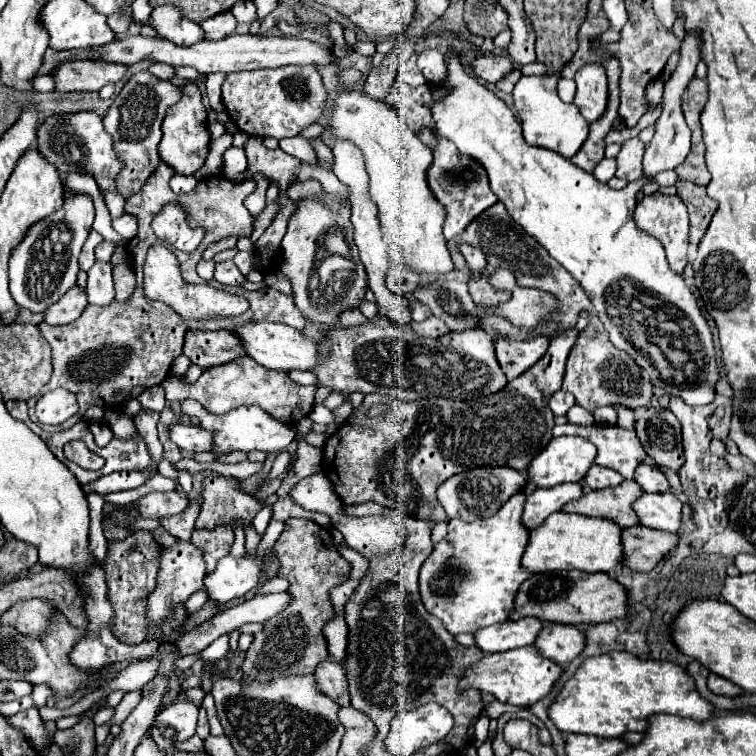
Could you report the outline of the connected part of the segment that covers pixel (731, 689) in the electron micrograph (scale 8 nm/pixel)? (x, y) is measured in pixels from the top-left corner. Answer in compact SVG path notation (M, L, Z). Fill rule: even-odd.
M718 674L708 676L708 688L710 688L710 692L722 694L722 696L728 696L728 698L736 698L736 696L744 694L744 690L740 686L732 684L730 680L726 680L726 678L718 676Z

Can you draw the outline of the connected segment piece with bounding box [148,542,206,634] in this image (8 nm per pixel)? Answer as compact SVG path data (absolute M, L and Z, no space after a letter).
M178 542L170 550L162 552L160 560L160 572L158 572L158 586L148 596L148 618L150 618L150 634L156 632L156 626L164 620L164 614L168 614L176 604L186 602L190 594L204 588L204 576L206 576L206 562L202 558L202 552L194 548L192 542Z

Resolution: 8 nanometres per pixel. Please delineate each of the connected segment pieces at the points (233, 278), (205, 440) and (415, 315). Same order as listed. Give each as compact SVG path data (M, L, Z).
M232 260L228 262L220 262L216 264L216 272L214 272L214 280L220 284L232 284L232 286L240 286L244 282L244 276L240 274L240 270L236 268L236 264Z
M184 424L170 426L170 440L178 444L182 450L192 454L212 452L214 448L214 434L200 426L184 426Z
M412 302L410 306L412 306L412 320L414 320L414 322L424 322L426 318L432 316L430 308L424 306L422 302Z

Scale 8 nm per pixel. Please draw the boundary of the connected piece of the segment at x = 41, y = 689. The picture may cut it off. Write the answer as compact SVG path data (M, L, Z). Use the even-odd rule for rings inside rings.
M40 684L40 686L34 686L34 690L32 690L32 700L34 700L34 706L36 708L42 708L44 704L46 704L46 698L48 696L52 696L54 692L46 686L46 684Z

